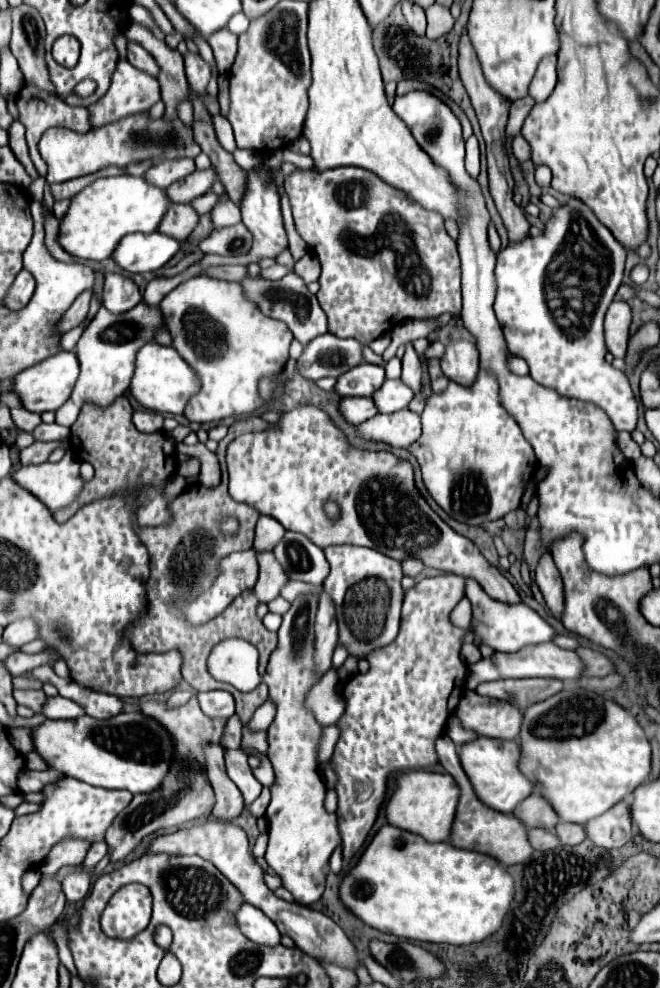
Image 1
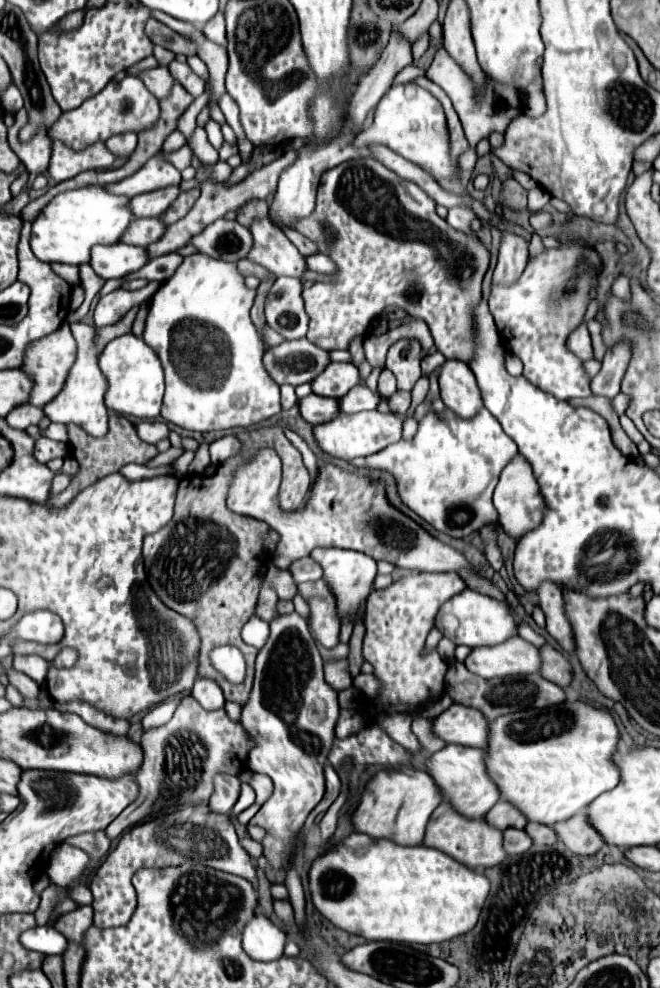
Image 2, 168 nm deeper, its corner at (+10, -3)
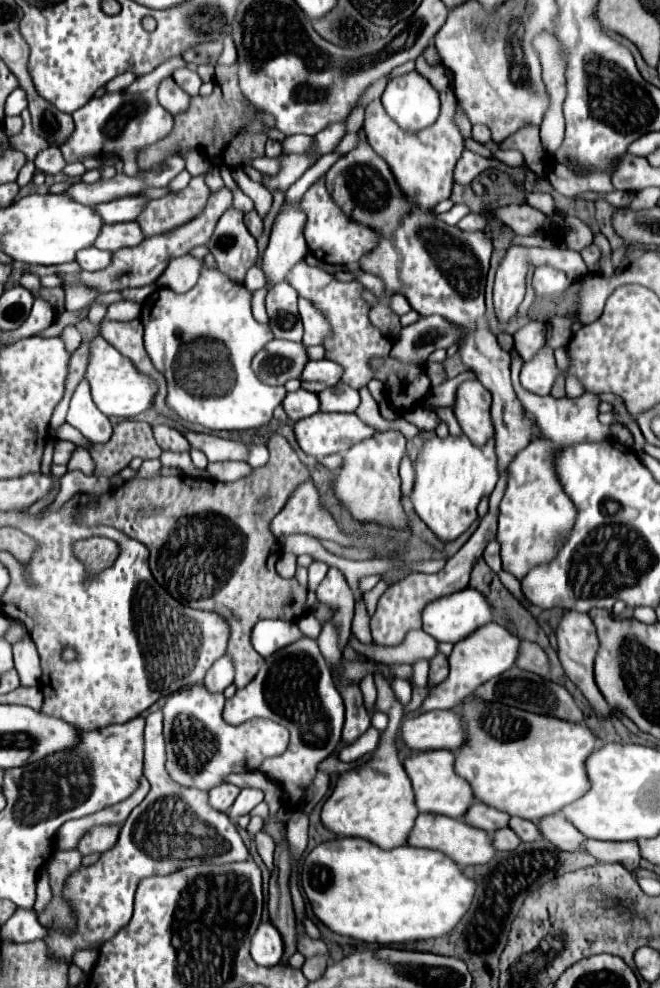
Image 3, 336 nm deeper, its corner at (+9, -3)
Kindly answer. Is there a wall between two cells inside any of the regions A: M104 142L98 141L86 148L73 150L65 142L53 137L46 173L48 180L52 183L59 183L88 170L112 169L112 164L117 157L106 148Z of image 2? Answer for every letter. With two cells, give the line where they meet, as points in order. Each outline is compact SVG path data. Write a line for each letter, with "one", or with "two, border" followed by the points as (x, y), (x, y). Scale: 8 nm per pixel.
A: one

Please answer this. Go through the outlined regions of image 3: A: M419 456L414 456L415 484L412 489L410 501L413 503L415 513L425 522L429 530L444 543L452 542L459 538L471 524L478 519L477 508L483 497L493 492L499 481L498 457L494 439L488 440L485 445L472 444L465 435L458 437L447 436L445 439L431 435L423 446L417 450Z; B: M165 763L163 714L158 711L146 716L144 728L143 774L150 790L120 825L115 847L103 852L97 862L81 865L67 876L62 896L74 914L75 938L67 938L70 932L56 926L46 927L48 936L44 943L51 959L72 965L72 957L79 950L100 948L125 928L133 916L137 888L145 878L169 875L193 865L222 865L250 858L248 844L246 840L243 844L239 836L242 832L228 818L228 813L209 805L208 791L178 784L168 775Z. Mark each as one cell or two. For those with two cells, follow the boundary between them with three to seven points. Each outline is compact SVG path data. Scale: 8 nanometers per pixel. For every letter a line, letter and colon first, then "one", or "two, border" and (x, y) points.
A: one
B: one

